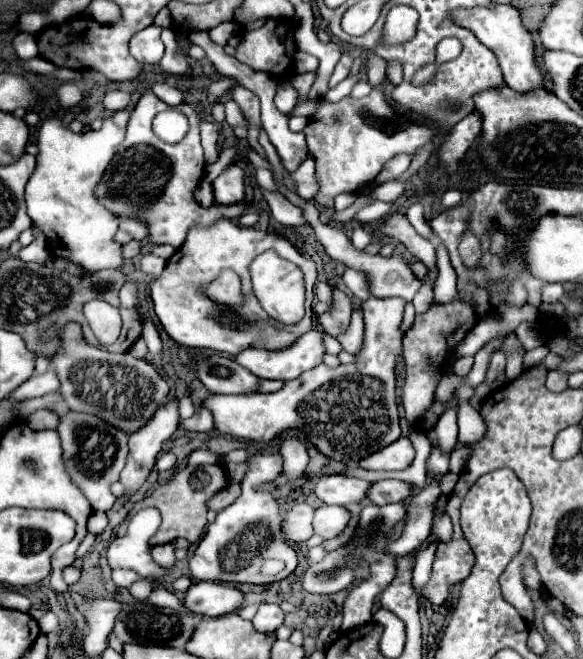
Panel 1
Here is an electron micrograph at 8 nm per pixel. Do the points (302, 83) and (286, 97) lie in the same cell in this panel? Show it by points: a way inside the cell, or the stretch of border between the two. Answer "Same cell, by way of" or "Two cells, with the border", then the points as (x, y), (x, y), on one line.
Two cells, with the border (290, 79), (292, 86), (297, 90), (298, 93), (298, 104)

